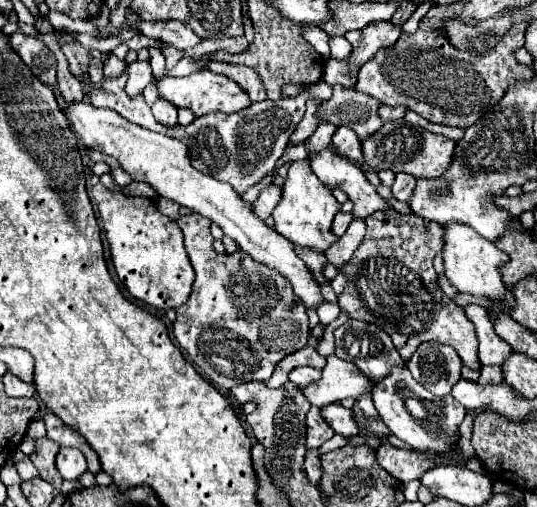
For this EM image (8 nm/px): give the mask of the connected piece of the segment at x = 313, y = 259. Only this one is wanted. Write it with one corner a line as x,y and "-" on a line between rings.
294,244
294,250
296,250
296,254
304,260
304,264
312,270
314,278
316,278
320,284
324,284
326,280
324,280
324,276
322,276
322,266
326,264
326,256
324,256
322,252
316,252
316,250
312,250
312,248
302,248
302,246
296,246
296,244

